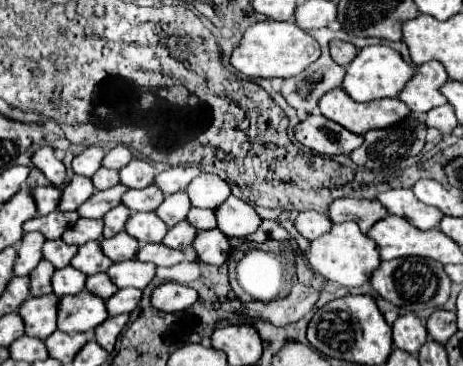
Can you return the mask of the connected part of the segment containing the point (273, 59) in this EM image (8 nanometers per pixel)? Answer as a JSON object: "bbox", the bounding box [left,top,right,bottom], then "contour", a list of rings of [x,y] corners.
{"bbox":[231,19,321,79],"contour":[[[269,19],[263,23],[255,23],[245,31],[239,47],[231,55],[231,65],[245,77],[283,77],[287,79],[287,77],[293,77],[305,71],[319,55],[321,55],[319,43],[299,25],[289,23],[289,21],[281,23],[281,21]]]}

